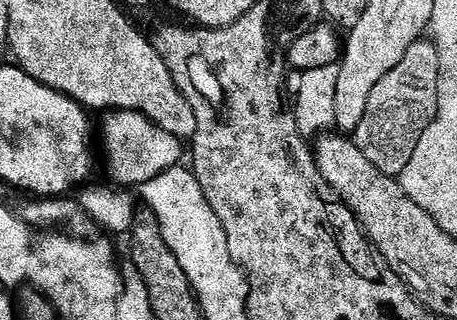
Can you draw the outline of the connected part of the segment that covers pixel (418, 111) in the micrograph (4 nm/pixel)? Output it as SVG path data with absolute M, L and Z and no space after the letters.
M421 39L413 43L413 47L405 51L401 63L397 63L397 67L393 67L377 87L373 87L373 95L369 95L369 104L365 106L361 123L357 123L353 140L361 155L365 155L377 171L398 178L405 167L409 167L411 153L417 151L417 143L421 135L425 135L425 127L429 123L429 103L435 99L437 78L439 60L435 43Z

